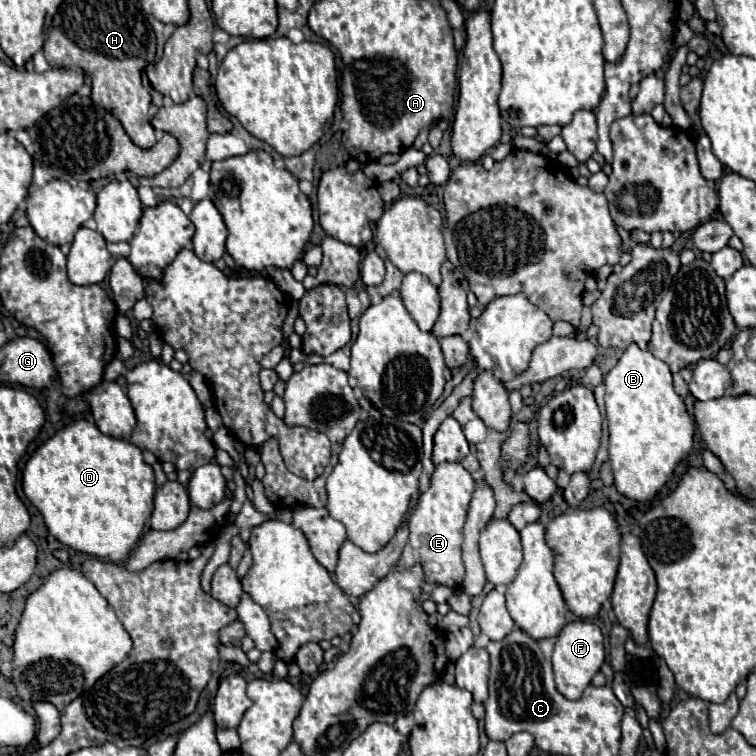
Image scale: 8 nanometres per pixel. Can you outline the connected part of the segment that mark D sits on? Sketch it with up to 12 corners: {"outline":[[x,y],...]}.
{"outline":[[72,422],[22,470],[56,540],[108,562],[152,514],[132,442]]}

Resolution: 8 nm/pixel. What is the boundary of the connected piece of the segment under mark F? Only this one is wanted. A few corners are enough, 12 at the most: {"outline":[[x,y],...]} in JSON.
{"outline":[[566,624],[552,654],[558,692],[578,700],[604,662],[600,628]]}

